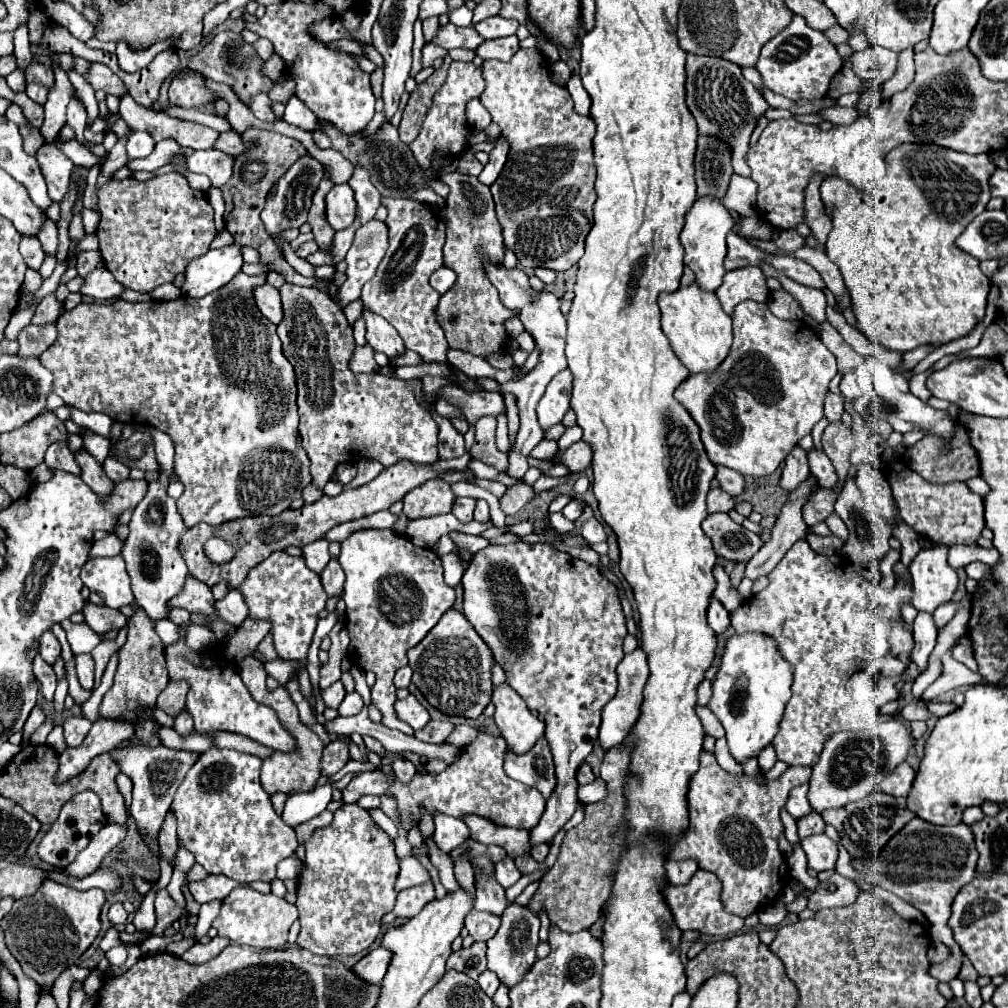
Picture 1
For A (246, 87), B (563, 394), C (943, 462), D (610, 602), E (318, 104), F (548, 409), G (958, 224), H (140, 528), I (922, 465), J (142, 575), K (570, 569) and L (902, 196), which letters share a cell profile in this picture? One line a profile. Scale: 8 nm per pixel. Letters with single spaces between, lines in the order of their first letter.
A
B F
C I
D K
E
G L
H J

